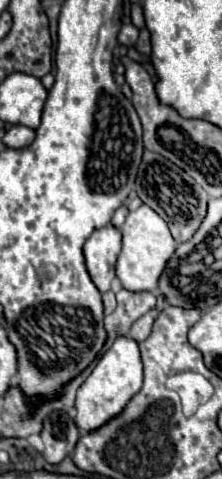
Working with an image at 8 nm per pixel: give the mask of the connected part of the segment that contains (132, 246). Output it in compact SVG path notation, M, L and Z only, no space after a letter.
M142 205L136 211L130 211L126 223L122 225L122 251L116 261L116 277L122 287L130 293L158 293L158 281L162 271L168 265L168 259L176 251L176 241L172 239L166 221L158 217L150 207Z

